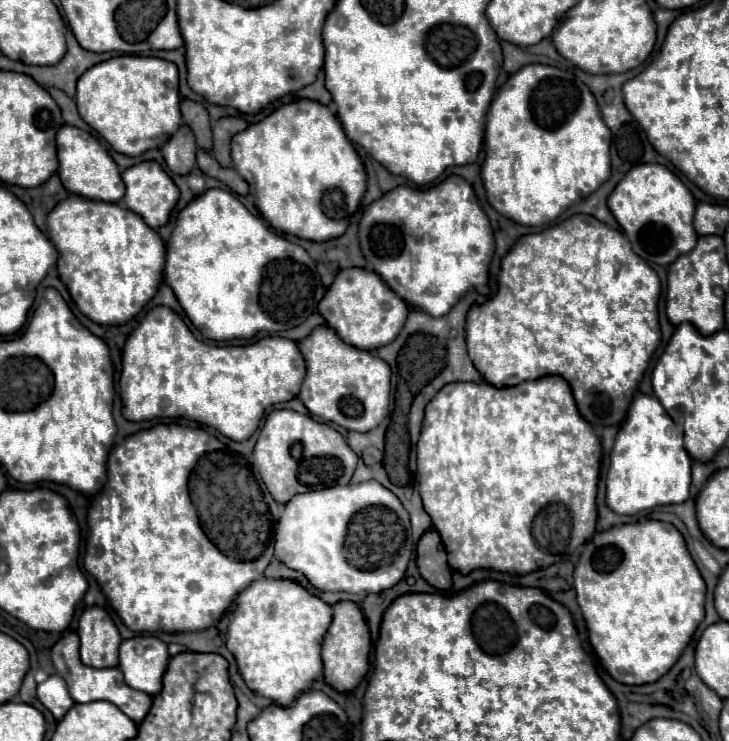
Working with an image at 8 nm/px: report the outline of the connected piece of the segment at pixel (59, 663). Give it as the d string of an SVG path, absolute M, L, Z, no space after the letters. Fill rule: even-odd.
M69 633L67 637L63 637L61 641L55 643L53 651L51 651L51 661L57 669L57 675L61 675L67 681L69 693L73 697L75 703L91 703L91 701L111 701L113 705L117 705L133 723L141 723L145 719L145 715L149 713L149 705L153 703L153 697L143 693L143 691L135 691L129 685L125 685L123 681L123 673L117 667L109 667L109 669L93 669L93 667L85 667L79 659L79 641L75 633Z

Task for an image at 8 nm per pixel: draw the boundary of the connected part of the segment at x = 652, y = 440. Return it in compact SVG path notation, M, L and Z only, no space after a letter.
M639 393L617 433L607 473L605 503L613 513L637 515L659 505L683 503L691 487L691 457L683 447L683 429L673 421L657 397Z

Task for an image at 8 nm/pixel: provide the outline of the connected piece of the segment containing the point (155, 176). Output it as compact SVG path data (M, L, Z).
M145 161L145 163L139 163L139 165L133 165L133 167L125 169L123 171L123 183L125 183L123 203L133 213L141 215L151 229L159 229L169 221L171 211L175 209L177 199L179 199L179 189L171 181L171 177L163 171L163 167L159 163Z

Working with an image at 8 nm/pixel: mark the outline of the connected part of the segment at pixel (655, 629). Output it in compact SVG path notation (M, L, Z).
M629 523L597 533L583 547L573 579L577 603L589 629L589 641L607 673L623 685L645 685L663 677L677 663L705 617L705 581L687 551L683 535L671 523Z

